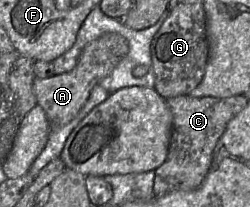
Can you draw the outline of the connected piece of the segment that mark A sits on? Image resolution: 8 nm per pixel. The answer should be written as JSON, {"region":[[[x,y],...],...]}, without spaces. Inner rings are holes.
{"region":[[[105,33],[85,46],[71,71],[44,79],[35,78],[33,92],[37,105],[45,111],[51,130],[67,124],[77,115],[88,100],[93,87],[99,85],[99,82],[113,71],[128,52],[129,45],[126,38],[118,33]]]}

